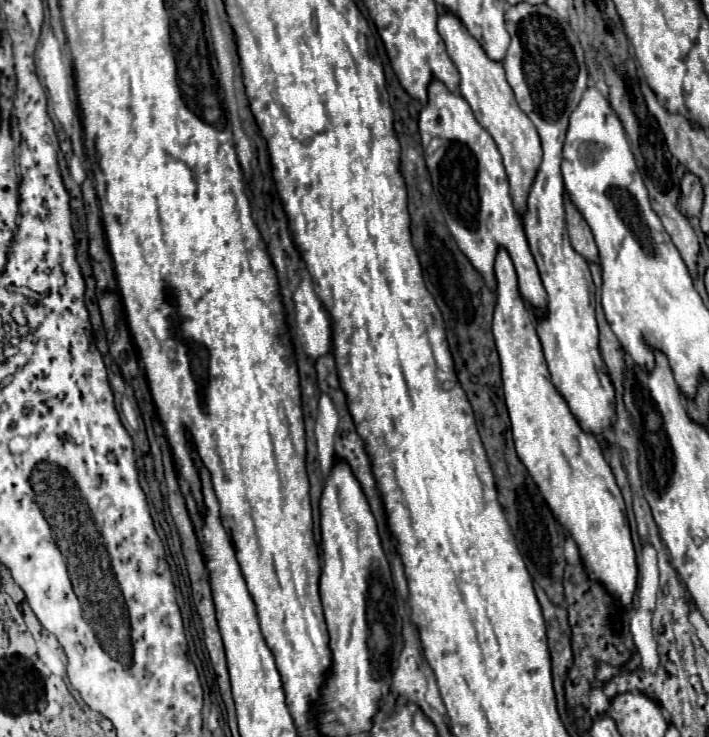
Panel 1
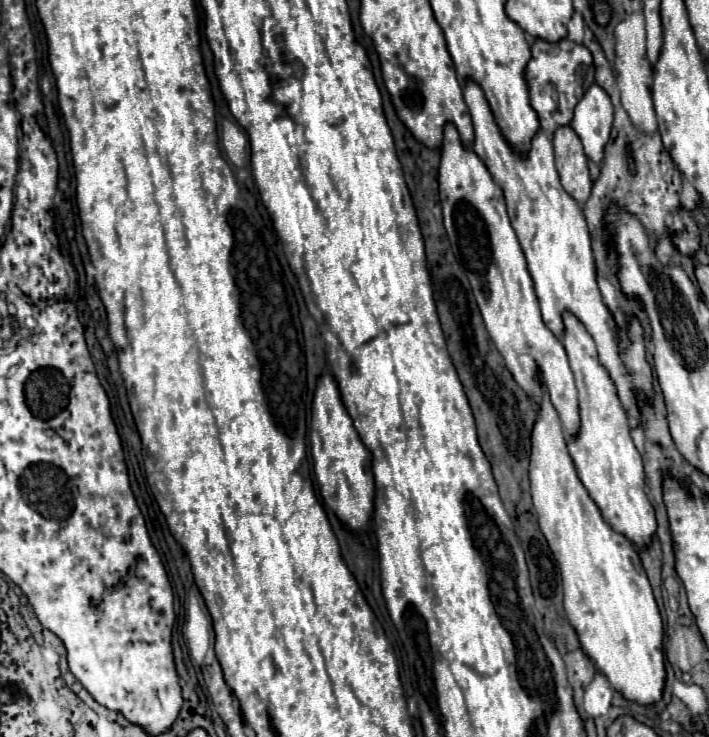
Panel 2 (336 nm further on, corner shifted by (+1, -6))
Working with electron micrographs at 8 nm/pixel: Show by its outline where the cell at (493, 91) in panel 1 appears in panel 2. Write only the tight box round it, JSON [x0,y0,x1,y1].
[464,80,652,408]

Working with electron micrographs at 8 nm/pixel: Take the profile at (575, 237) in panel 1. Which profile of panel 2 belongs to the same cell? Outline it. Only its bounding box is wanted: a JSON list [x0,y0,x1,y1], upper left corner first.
[552,126,592,206]

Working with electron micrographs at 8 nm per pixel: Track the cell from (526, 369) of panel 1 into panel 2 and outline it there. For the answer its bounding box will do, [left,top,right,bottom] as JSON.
[530,376,664,704]

